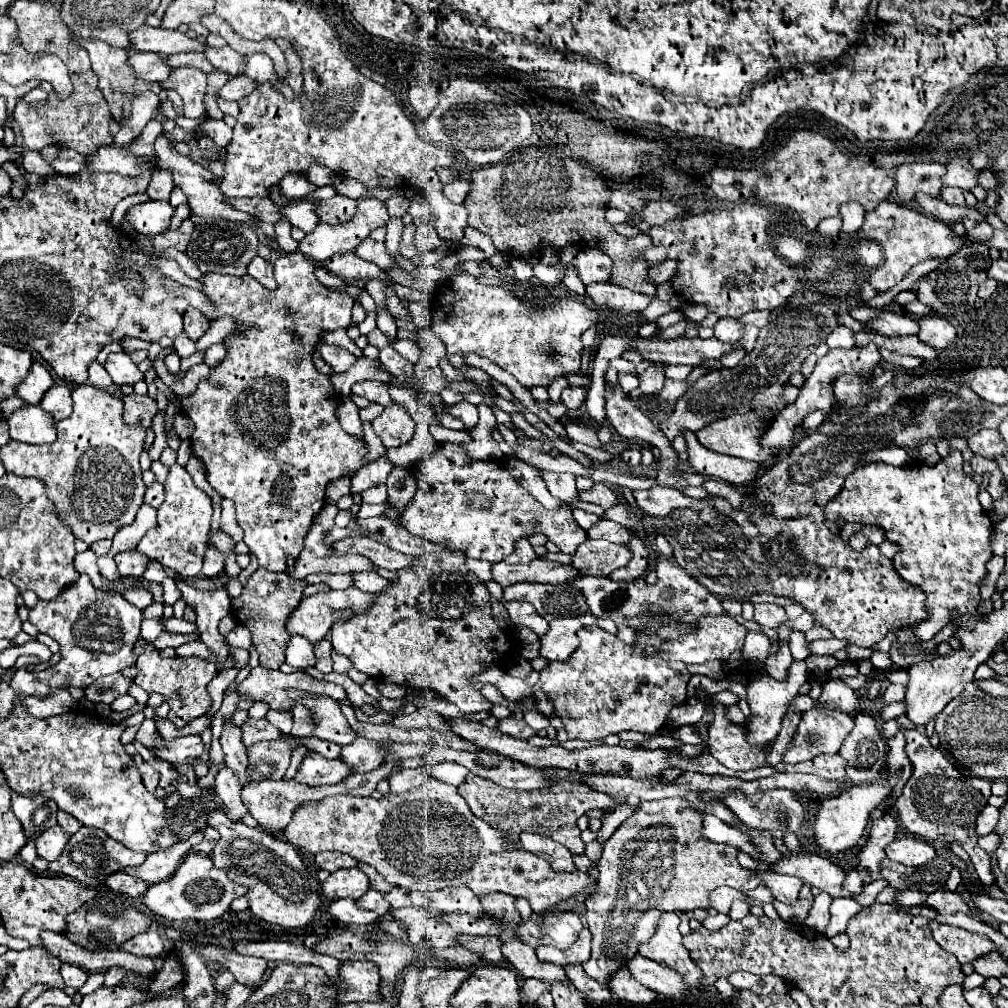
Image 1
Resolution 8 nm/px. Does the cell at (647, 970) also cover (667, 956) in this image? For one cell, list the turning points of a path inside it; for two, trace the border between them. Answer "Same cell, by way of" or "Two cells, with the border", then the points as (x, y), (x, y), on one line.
Two cells, with the border (637, 953), (678, 973), (691, 995)

